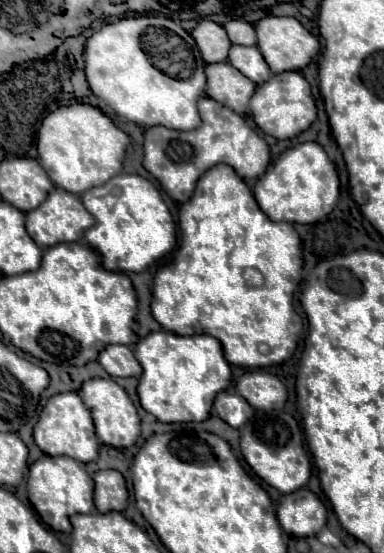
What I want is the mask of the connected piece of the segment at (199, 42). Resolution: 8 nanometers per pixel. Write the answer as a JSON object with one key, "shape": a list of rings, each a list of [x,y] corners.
{"shape":[[[202,20],[198,26],[192,30],[192,38],[196,40],[196,46],[204,58],[204,62],[224,62],[230,50],[230,40],[226,36],[226,30],[212,22],[212,20]]]}

